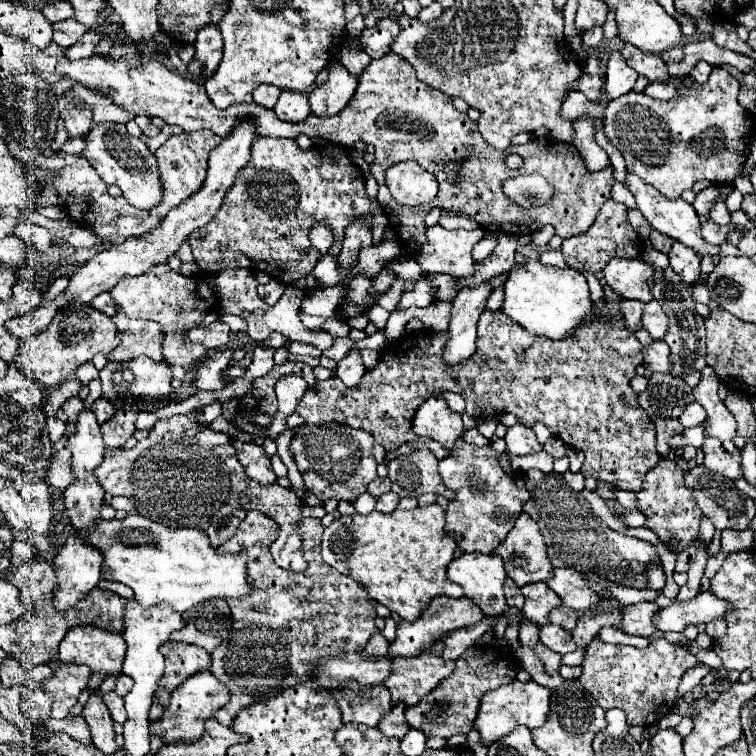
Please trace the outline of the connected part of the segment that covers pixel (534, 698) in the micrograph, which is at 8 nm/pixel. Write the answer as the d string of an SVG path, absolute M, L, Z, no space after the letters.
M513 681L513 683L501 685L495 691L489 691L481 699L479 713L477 713L477 719L475 719L475 729L479 731L479 737L481 737L479 741L485 747L491 747L495 741L499 741L501 737L509 735L519 725L525 725L529 729L541 727L545 723L545 719L547 719L549 697L551 697L551 691L541 687L541 685L537 685L535 681L529 681L529 683Z

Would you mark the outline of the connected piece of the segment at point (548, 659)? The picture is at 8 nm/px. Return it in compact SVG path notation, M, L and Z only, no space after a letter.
M539 643L537 647L535 647L535 653L539 655L539 659L545 663L545 671L549 671L549 673L555 673L559 667L561 667L561 655L559 653L555 653L555 651L551 651L549 647L545 647L543 643Z

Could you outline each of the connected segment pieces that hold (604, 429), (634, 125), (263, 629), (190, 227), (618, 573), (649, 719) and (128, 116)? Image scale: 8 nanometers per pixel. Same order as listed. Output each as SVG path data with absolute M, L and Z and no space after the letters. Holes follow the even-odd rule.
M605 287L605 299L615 315L613 323L607 323L605 317L595 315L593 323L585 323L585 327L581 327L581 331L577 333L579 339L571 339L569 343L553 343L549 339L529 335L503 311L487 311L479 319L477 351L469 359L453 367L445 365L441 353L448 339L446 332L425 331L417 335L405 335L399 341L391 343L387 349L383 349L379 363L363 375L357 387L345 387L345 383L337 377L319 381L317 387L305 393L305 397L301 399L301 407L297 407L297 413L305 419L305 423L313 425L319 425L321 421L335 421L363 429L371 433L375 443L383 445L385 451L395 451L399 445L415 441L417 435L411 429L411 421L419 405L431 395L453 391L463 395L463 399L467 401L467 415L481 419L497 417L501 413L513 413L525 427L543 423L563 443L585 453L585 477L609 481L625 491L639 491L641 475L645 475L645 471L649 471L661 459L655 449L655 427L653 423L649 423L647 413L637 403L635 391L629 387L629 381L635 375L635 367L643 363L643 347L639 339L627 331L627 327L623 325L623 317L619 317L621 297L611 287Z
M714 67L707 82L695 83L695 89L681 93L679 99L661 101L651 99L643 93L629 91L627 95L609 101L603 131L609 143L625 157L629 173L653 185L667 199L677 199L685 189L691 189L697 181L709 179L719 185L733 183L733 179L741 173L741 165L745 161L745 149L753 135L753 119L751 113L739 105L737 95L739 95L739 81L723 68Z
M247 511L247 517L239 523L235 535L219 547L219 553L239 553L245 549L247 583L251 587L251 595L227 601L233 613L233 631L229 639L221 643L211 655L213 675L217 675L217 679L221 679L221 683L227 687L243 689L243 693L233 693L229 703L215 715L215 719L227 727L231 727L235 715L255 699L271 699L285 687L297 683L297 675L291 673L305 673L305 679L309 679L309 671L313 671L313 659L321 659L321 655L363 653L369 637L377 633L373 623L377 617L377 603L365 599L365 587L353 583L349 577L341 575L323 561L321 521L301 519L297 527L303 557L307 562L307 569L301 573L285 571L273 563L269 547L273 539L277 539L279 527L273 523L273 519L257 511ZM259 643L269 645L259 647ZM279 645L285 645L287 649L283 655L281 651L273 651L281 649ZM259 649L265 649L271 655L259 657ZM245 671L255 671L255 675Z
M241 121L237 123L237 127L233 129L231 135L227 135L209 155L209 169L207 169L207 179L201 185L201 189L197 193L193 193L189 199L185 199L181 205L173 207L165 219L149 233L139 235L139 237L129 237L123 245L115 245L109 251L101 251L97 253L93 259L89 259L83 267L77 267L77 271L71 275L67 289L53 301L43 301L35 311L31 311L29 315L19 315L13 317L5 323L7 331L17 337L19 341L29 339L33 335L43 333L49 323L53 321L55 313L63 307L67 307L69 303L81 303L87 305L93 297L97 297L99 293L111 291L115 287L115 283L121 277L127 275L143 275L149 271L149 267L159 265L159 263L167 263L167 259L171 255L175 255L181 247L181 243L187 239L187 235L199 227L203 227L205 223L209 223L215 213L219 211L223 197L227 193L227 189L235 183L235 175L241 167L245 167L249 163L249 153L251 153L251 145L255 139L255 131L253 131L253 121Z
M531 469L525 475L525 483L531 499L525 503L523 511L529 513L531 519L541 527L553 567L569 567L579 573L595 573L609 581L623 583L623 587L647 587L647 579L643 577L645 567L649 563L661 565L657 547L653 543L625 537L607 527L599 517L593 517L591 505L585 499L579 499L579 495L559 473L543 473Z
M593 639L587 647L587 657L583 661L583 673L579 677L583 687L589 687L597 703L607 711L611 707L623 709L629 725L649 727L659 723L659 711L673 711L677 701L677 687L683 673L697 663L697 657L687 651L687 647L671 645L665 639L651 641L649 647L629 647L611 645Z
M83 85L73 87L71 91L67 91L65 95L69 95L69 99L79 99L83 103L87 103L89 107L93 107L93 123L129 123L131 119L135 119L135 115L131 111L125 111L123 107L115 105L113 99L95 95L93 91L85 89Z

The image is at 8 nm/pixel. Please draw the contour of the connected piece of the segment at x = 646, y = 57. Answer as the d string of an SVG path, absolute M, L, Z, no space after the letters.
M629 43L623 47L623 57L627 61L627 65L631 69L635 69L639 75L647 77L649 81L659 81L659 83L667 83L671 79L667 65L653 53L643 53L637 51L635 47L629 47Z

